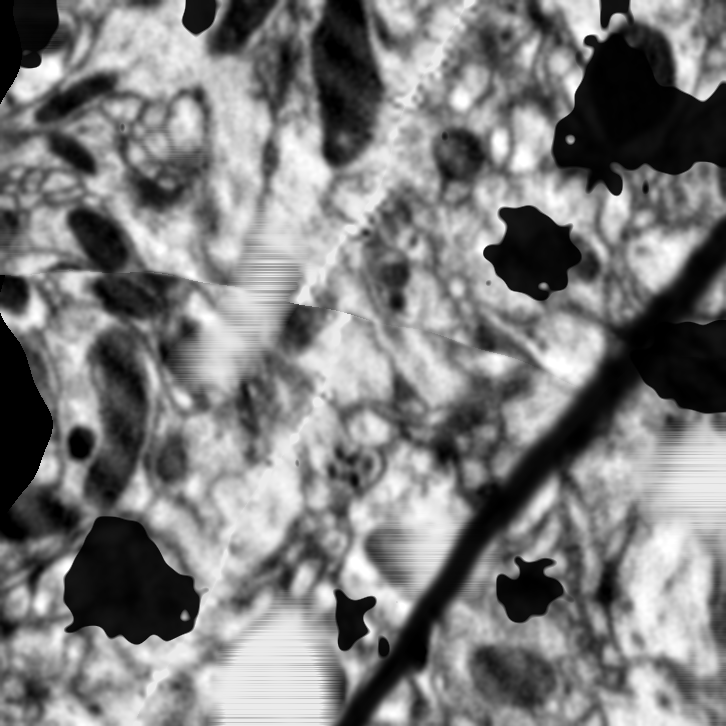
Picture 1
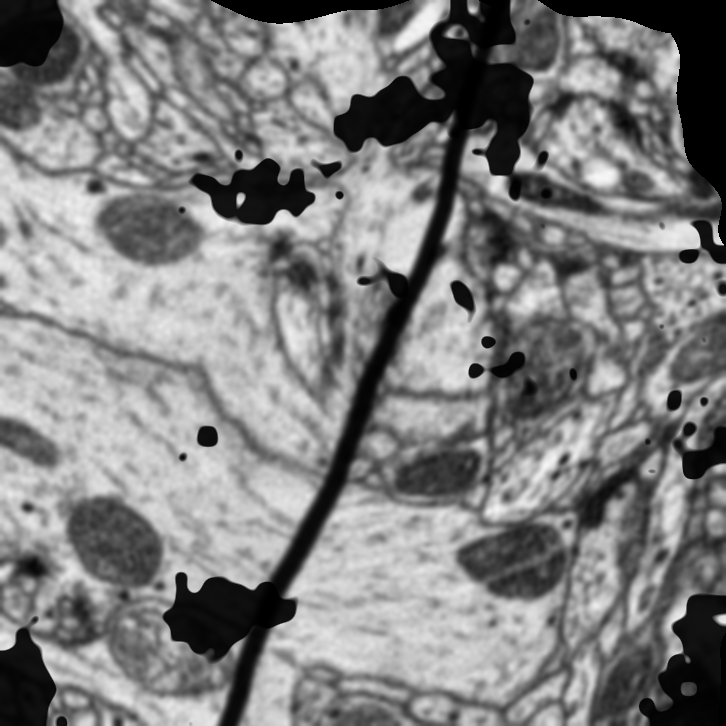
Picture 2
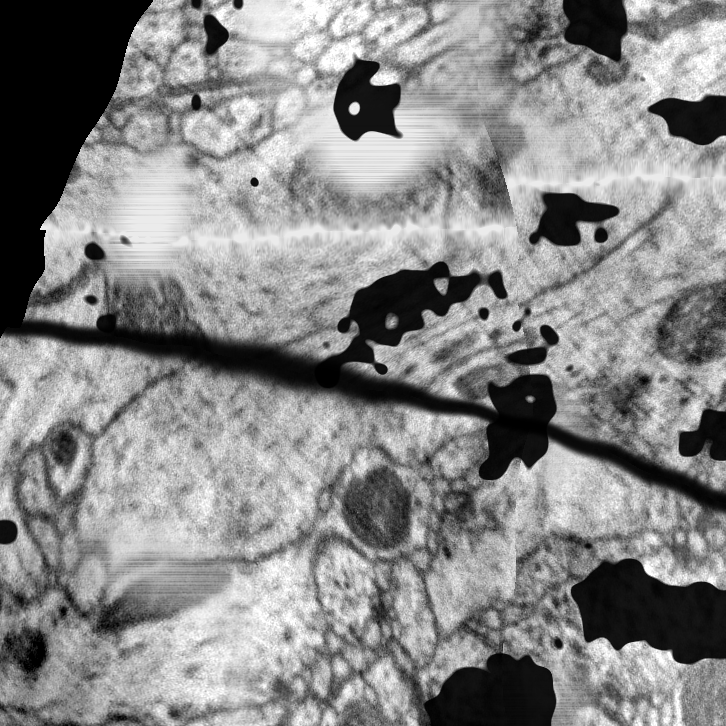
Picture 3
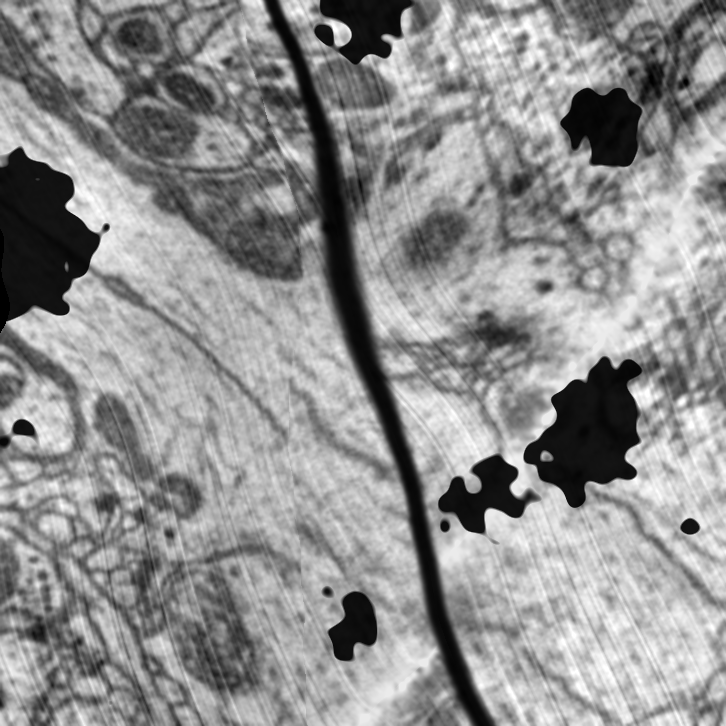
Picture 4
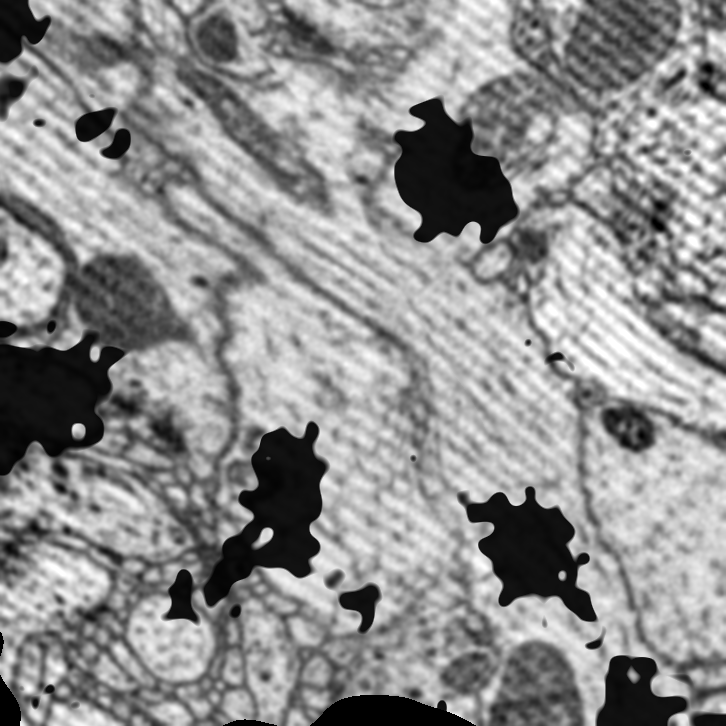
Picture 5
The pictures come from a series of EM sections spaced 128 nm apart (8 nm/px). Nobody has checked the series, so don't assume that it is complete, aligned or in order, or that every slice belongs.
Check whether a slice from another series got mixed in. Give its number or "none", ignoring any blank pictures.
1

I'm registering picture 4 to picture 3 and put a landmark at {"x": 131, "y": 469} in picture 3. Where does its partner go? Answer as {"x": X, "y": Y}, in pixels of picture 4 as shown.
{"x": 631, "y": 662}

